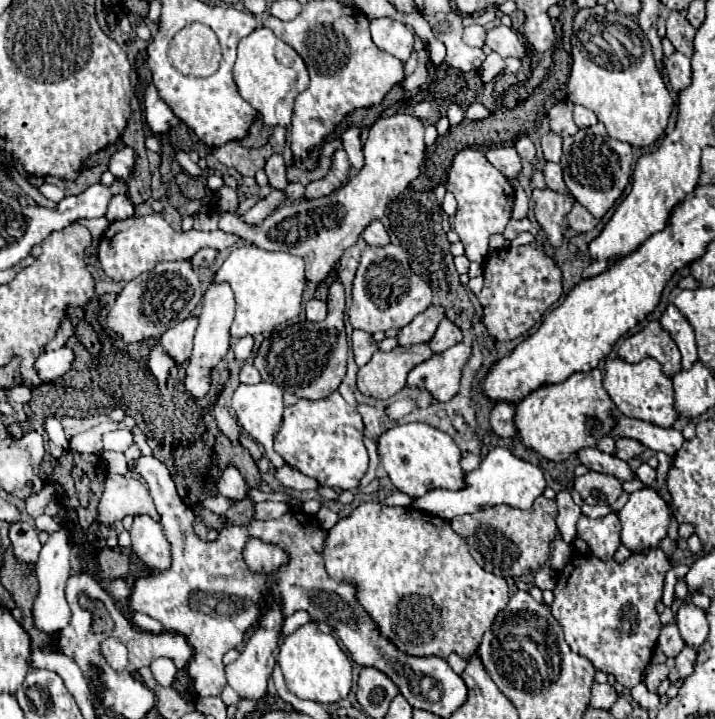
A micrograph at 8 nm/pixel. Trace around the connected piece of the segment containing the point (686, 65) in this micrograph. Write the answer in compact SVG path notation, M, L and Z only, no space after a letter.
M674 53L672 57L666 59L666 75L676 93L686 89L692 81L692 71L690 71L690 59L682 53Z

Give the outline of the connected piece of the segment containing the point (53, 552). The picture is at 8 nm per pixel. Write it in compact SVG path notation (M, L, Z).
M58 529L50 535L48 543L42 545L38 563L36 563L36 575L40 581L40 591L38 597L34 601L34 623L40 631L54 635L60 629L64 629L70 621L70 607L66 603L66 595L64 595L64 587L66 581L70 577L70 549L72 549L72 535L66 529Z

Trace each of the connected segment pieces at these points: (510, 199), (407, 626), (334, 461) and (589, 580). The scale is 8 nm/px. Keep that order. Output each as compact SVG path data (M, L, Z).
M462 149L460 153L456 153L452 167L448 171L446 187L448 191L454 193L458 201L454 231L458 233L464 245L466 251L464 255L470 261L482 263L488 253L488 239L494 233L502 233L506 223L510 221L510 213L514 205L514 189L510 181L486 159L482 149Z
M380 501L360 503L348 517L342 517L332 529L326 531L322 557L326 571L334 581L356 583L356 601L376 623L378 631L402 653L412 657L436 655L448 659L450 653L458 653L464 661L468 661L474 649L478 649L484 631L492 625L494 617L508 605L510 599L506 579L486 573L472 559L470 551L466 549L466 541L454 533L448 521L418 509L390 507Z
M338 391L328 399L306 401L284 409L284 421L276 435L274 449L288 465L314 477L320 485L338 489L356 489L368 469L368 451L364 445L364 423L356 407L348 405Z
M650 549L648 553L636 553L628 557L620 565L614 559L602 561L592 555L576 557L556 577L554 603L550 605L550 611L554 619L562 625L566 643L572 647L574 653L588 657L596 669L614 675L614 679L628 689L632 689L642 681L644 669L654 653L654 645L660 633L660 619L656 613L656 605L662 599L664 575L668 569L670 569L670 561L664 555L664 551Z

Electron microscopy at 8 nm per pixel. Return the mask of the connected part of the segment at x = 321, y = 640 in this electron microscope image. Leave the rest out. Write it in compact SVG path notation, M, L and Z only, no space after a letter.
M316 623L302 625L296 633L284 637L280 645L278 663L290 693L298 699L310 699L316 703L338 703L346 699L352 685L352 667L348 655L340 649L332 635L324 635Z

